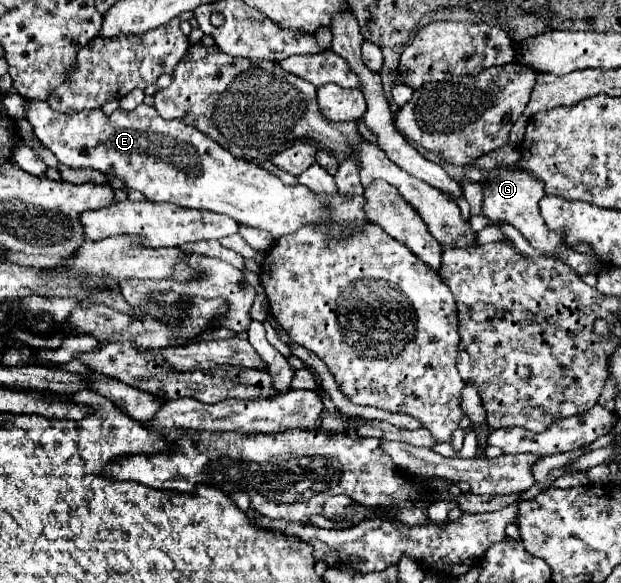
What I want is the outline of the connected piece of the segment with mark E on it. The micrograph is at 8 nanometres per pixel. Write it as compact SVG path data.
M46 102L28 104L26 120L58 162L70 168L94 168L120 178L126 188L142 192L150 202L172 202L182 208L226 214L240 224L262 228L274 238L296 232L308 222L332 224L332 230L326 230L326 234L338 238L350 234L346 228L366 222L362 196L348 200L336 194L328 198L312 194L302 184L284 186L272 172L266 172L254 162L238 160L218 142L186 126L182 120L160 118L154 106L140 104L132 112L118 108L110 116L100 108L66 116L54 112Z

